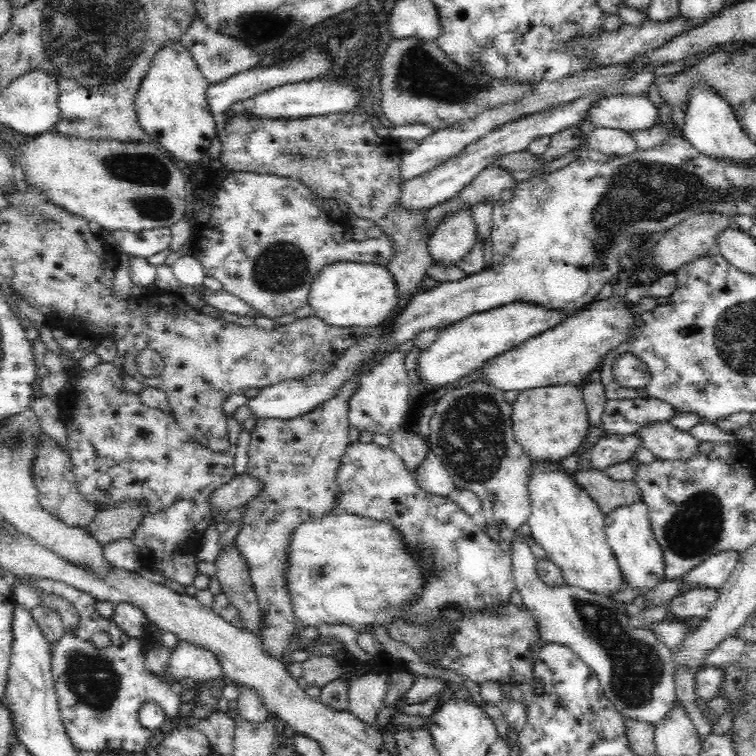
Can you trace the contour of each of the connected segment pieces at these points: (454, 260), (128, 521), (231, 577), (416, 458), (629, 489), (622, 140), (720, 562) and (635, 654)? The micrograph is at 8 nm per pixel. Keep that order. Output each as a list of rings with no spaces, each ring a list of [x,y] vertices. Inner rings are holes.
[[[462,210],[440,225],[427,240],[427,251],[431,262],[446,268],[456,268],[456,264],[472,250],[477,236],[472,212]]]
[[[124,502],[116,505],[116,508],[106,508],[97,511],[93,521],[87,526],[87,531],[106,547],[110,542],[129,539],[141,521],[142,510],[137,508],[140,502]]]
[[[235,538],[228,546],[220,548],[214,564],[221,592],[226,594],[229,604],[238,609],[244,628],[255,634],[261,625],[261,610],[250,578],[248,563],[239,552]]]
[[[406,428],[388,436],[391,439],[389,447],[406,465],[408,473],[416,478],[418,468],[422,466],[430,452],[426,439],[408,433]]]
[[[588,470],[575,473],[573,478],[588,495],[598,503],[598,507],[608,515],[620,506],[630,506],[634,502],[643,502],[643,490],[634,480],[612,480],[604,472]]]
[[[598,126],[586,137],[588,137],[588,144],[584,146],[584,152],[588,149],[596,149],[602,151],[607,157],[631,153],[637,148],[631,132],[624,129]]]
[[[736,553],[716,554],[689,570],[678,581],[684,590],[720,590],[739,562]]]
[[[513,538],[510,554],[513,565],[512,576],[514,576],[516,589],[521,595],[524,607],[530,611],[533,622],[536,623],[537,635],[533,643],[528,647],[531,658],[538,658],[540,649],[545,644],[564,644],[597,674],[604,697],[614,705],[623,719],[627,718],[632,722],[641,722],[645,726],[654,727],[662,722],[672,712],[672,708],[677,706],[674,668],[671,650],[668,649],[668,645],[662,639],[658,639],[658,635],[652,629],[630,626],[627,616],[617,608],[616,602],[612,600],[610,595],[600,595],[600,593],[590,592],[590,590],[580,586],[566,584],[551,587],[540,582],[534,572],[534,560],[536,558],[523,538]]]

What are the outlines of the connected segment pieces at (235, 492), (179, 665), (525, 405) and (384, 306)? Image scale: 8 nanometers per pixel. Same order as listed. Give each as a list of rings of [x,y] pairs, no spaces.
[[[243,473],[236,476],[229,484],[218,488],[210,496],[211,512],[219,514],[232,508],[245,506],[250,500],[258,498],[265,490],[265,483],[260,478]]]
[[[180,640],[170,652],[164,674],[159,678],[169,685],[172,682],[183,684],[184,680],[191,680],[196,685],[215,680],[218,676],[223,676],[222,667],[212,653]]]
[[[563,384],[523,390],[512,407],[515,440],[532,460],[561,461],[574,454],[588,434],[588,412],[579,385]]]
[[[360,261],[326,263],[312,280],[307,294],[313,316],[338,328],[376,327],[397,303],[394,279],[387,267]]]

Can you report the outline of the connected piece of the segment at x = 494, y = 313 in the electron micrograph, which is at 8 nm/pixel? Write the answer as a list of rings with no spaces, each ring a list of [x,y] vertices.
[[[515,300],[510,302],[510,304],[500,305],[498,308],[471,314],[460,320],[460,322],[442,328],[436,340],[428,348],[421,350],[417,360],[420,379],[436,386],[452,384],[459,378],[475,372],[484,361],[517,347],[519,344],[526,342],[526,340],[530,340],[531,337],[556,328],[558,324],[562,324],[566,318],[570,318],[572,315],[566,309],[548,309],[546,305],[540,305],[536,301],[532,303],[532,301],[523,300]]]

